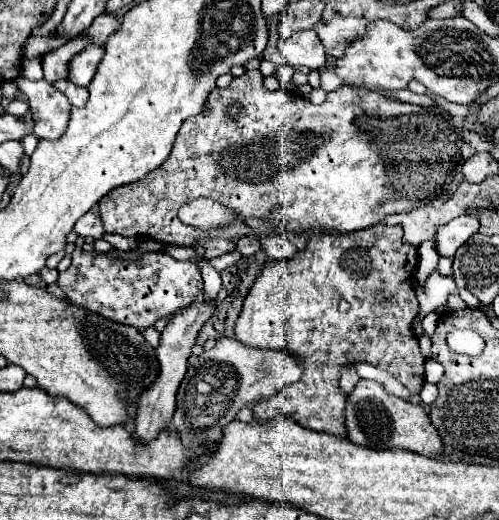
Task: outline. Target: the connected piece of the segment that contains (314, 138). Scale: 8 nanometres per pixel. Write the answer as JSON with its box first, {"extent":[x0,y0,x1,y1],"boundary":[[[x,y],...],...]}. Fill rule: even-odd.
{"extent":[98,71,462,247],"boundary":[[[246,71],[242,77],[232,79],[226,89],[212,89],[206,99],[208,113],[194,115],[182,125],[172,155],[164,165],[160,165],[154,173],[148,173],[142,181],[122,185],[102,197],[98,213],[104,231],[118,233],[122,237],[150,237],[166,245],[182,247],[192,247],[202,237],[240,239],[244,235],[254,235],[254,231],[250,231],[244,223],[248,217],[274,223],[276,229],[284,229],[288,233],[352,233],[374,227],[388,215],[406,213],[420,207],[422,201],[436,197],[436,193],[442,191],[440,187],[446,183],[446,177],[460,161],[462,135],[456,133],[444,115],[438,115],[430,107],[402,103],[368,89],[350,87],[330,91],[322,105],[314,105],[308,99],[284,89],[268,91],[262,79],[260,71]],[[350,91],[360,91],[356,93],[356,107],[350,105]],[[230,105],[240,107],[236,119],[228,115]],[[398,127],[402,131],[400,137],[396,135]],[[196,197],[210,197],[230,209],[236,209],[240,215],[236,225],[220,231],[200,231],[184,225],[178,219],[178,209]]]}

